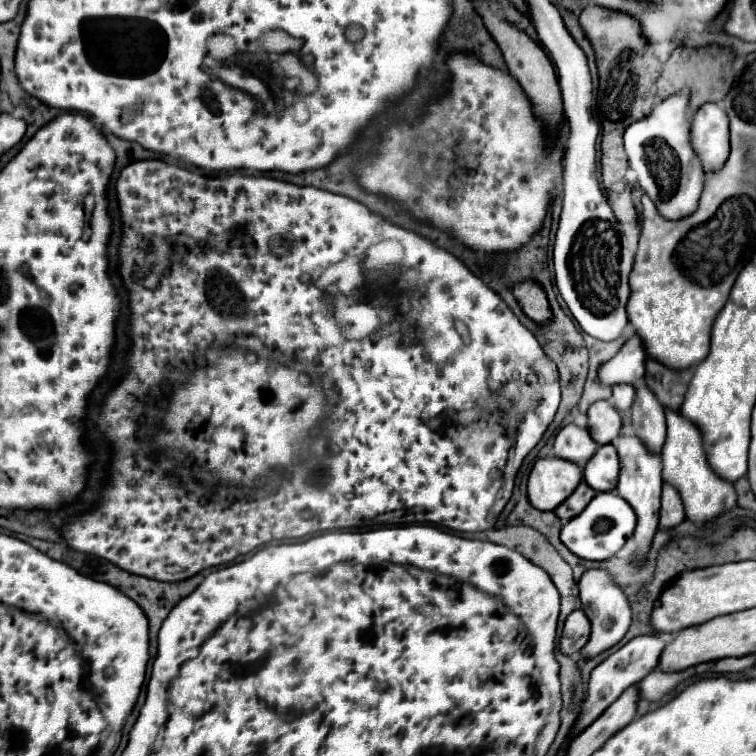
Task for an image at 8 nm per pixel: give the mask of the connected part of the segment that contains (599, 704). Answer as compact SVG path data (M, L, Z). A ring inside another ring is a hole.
M648 634L648 636L638 636L638 638L632 638L628 644L624 644L620 650L616 650L614 654L610 654L602 664L598 664L594 670L592 670L592 676L590 676L590 684L588 684L588 698L584 702L584 708L578 716L578 722L576 722L576 734L580 730L584 730L594 718L598 718L612 702L618 700L618 696L638 684L648 672L652 672L656 666L658 666L658 658L660 658L660 652L664 650L664 640L656 634Z

